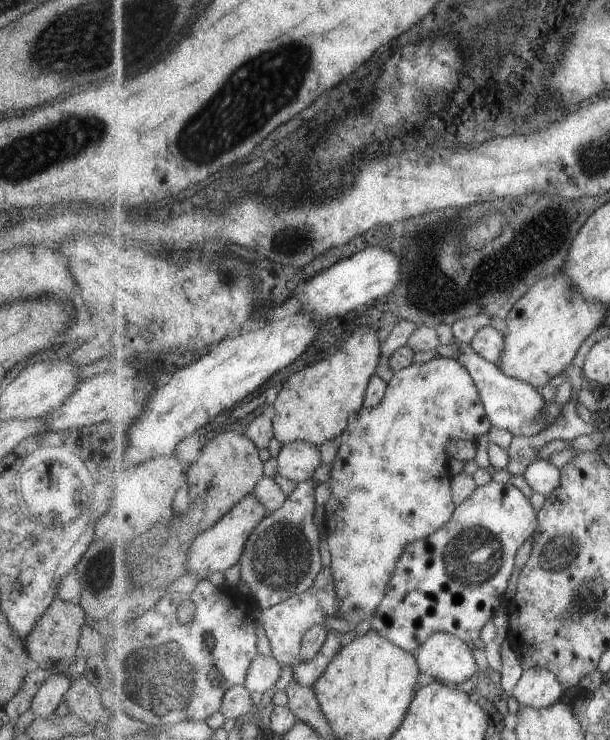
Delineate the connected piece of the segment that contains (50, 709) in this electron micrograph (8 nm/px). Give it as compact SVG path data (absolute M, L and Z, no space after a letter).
M64 673L61 675L49 674L48 678L39 686L31 699L29 709L33 716L48 717L53 715L54 710L63 700L70 681Z

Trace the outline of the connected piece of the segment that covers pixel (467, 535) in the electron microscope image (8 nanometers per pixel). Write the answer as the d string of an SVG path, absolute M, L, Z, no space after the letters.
M490 481L457 506L445 526L426 539L409 543L396 571L389 581L383 602L371 619L370 629L377 631L398 647L416 654L433 633L451 633L465 642L476 642L481 630L499 606L505 604L505 590L515 570L517 550L537 532L540 526L538 512L531 500L512 483Z

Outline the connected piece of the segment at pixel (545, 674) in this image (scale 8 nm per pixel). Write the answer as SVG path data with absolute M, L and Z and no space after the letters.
M535 667L524 671L511 693L520 706L546 709L558 703L565 690L554 672Z

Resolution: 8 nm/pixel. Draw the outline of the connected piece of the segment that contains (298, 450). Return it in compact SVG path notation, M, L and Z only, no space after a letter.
M309 441L285 443L278 454L280 476L300 483L313 478L315 470L321 466L320 447Z

